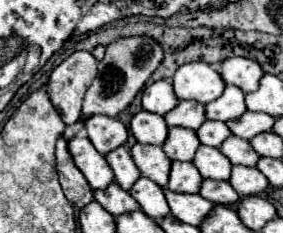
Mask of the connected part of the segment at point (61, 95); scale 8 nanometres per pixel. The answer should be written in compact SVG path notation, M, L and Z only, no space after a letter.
M74 51L50 75L46 91L66 125L80 119L84 93L96 77L96 63L92 53Z

